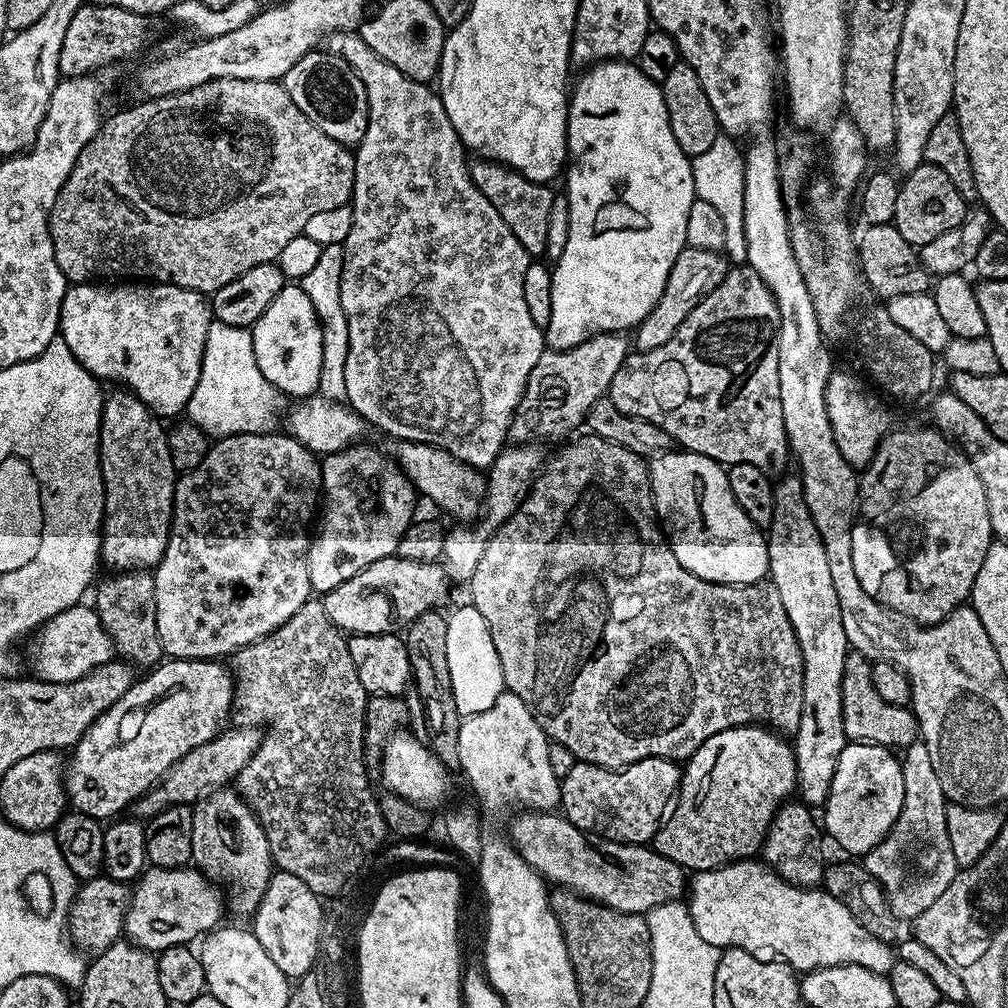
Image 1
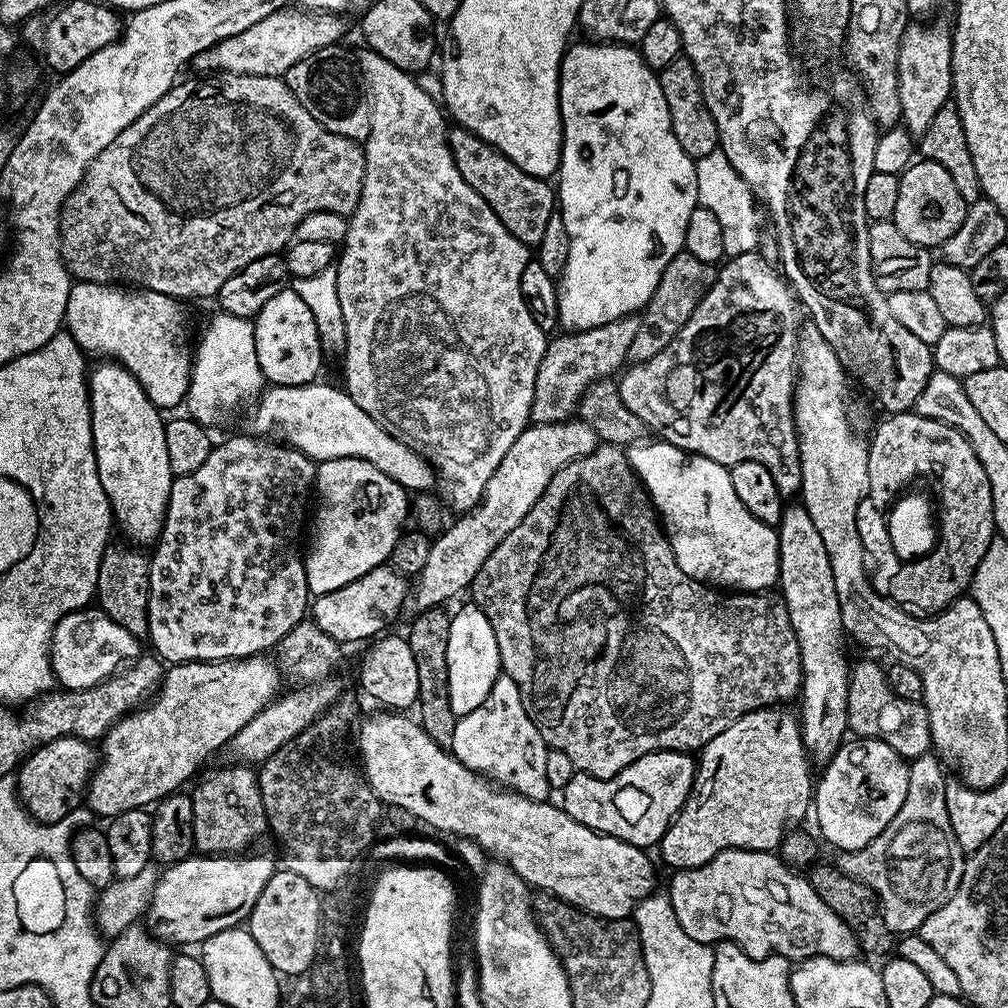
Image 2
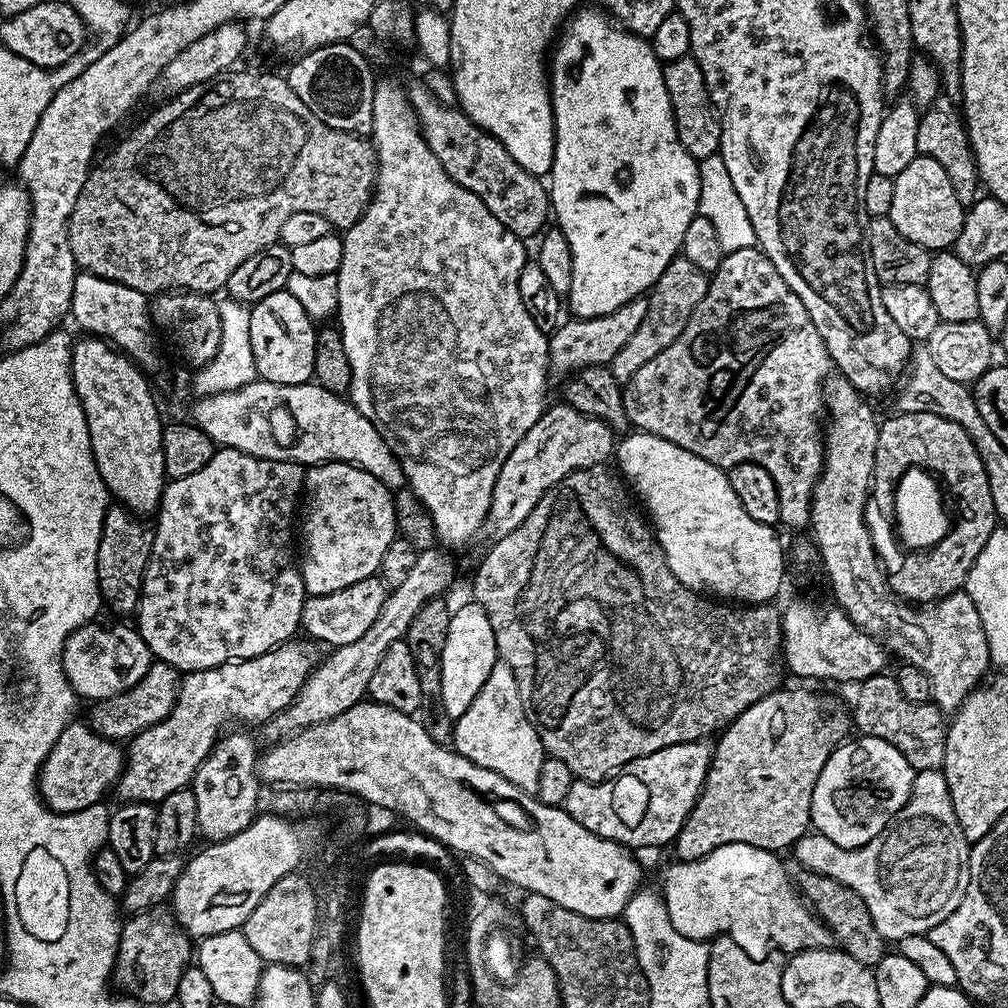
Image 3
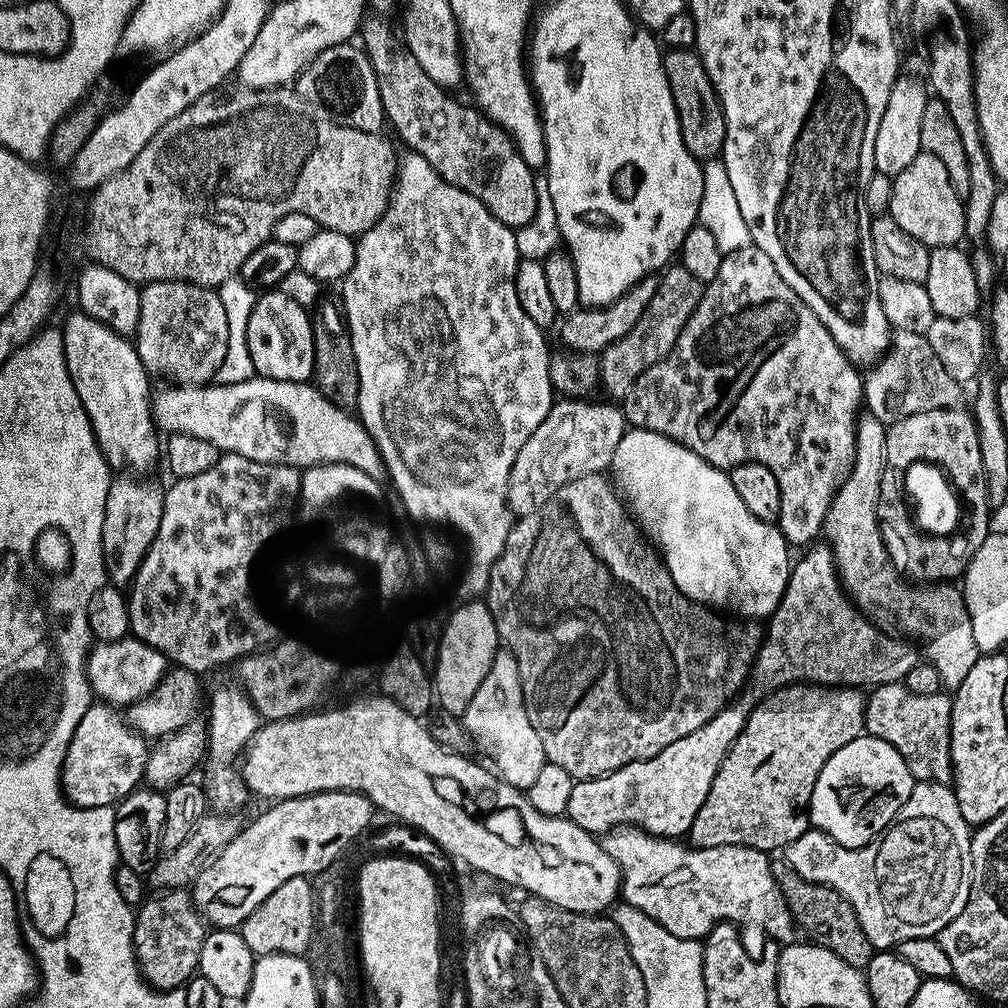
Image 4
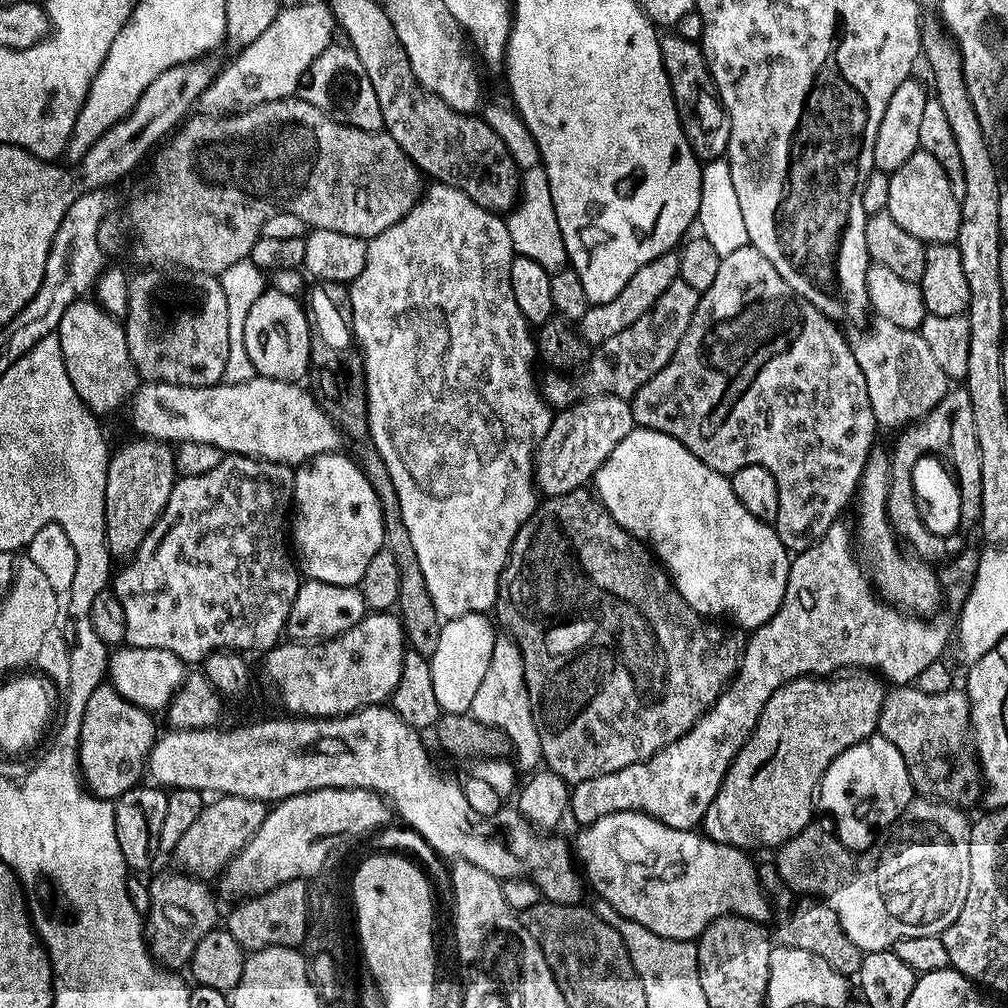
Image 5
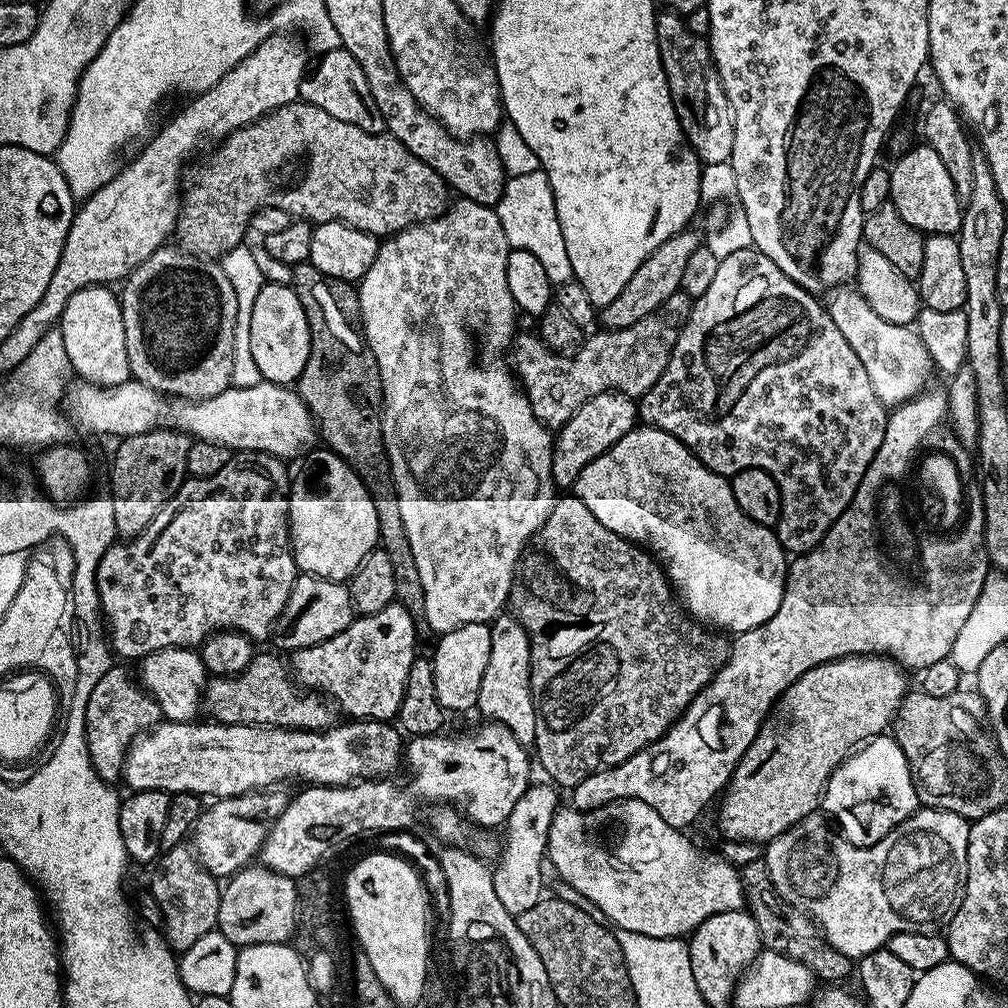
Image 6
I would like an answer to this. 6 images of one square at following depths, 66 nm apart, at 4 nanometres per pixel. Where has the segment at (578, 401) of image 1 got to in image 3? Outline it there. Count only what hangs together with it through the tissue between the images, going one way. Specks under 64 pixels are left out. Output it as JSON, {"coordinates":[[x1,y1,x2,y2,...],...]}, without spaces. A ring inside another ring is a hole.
{"coordinates":[[647,295,626,302,626,306,618,306,605,316,594,318,568,318,561,323,555,332,548,336,548,362,553,373,571,374,586,366,611,365,614,354,626,346,626,341,642,326,642,318,646,318]]}

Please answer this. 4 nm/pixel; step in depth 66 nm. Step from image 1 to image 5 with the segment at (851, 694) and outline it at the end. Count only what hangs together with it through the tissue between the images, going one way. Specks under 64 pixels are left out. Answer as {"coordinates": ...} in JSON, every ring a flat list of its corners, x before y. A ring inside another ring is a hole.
{"coordinates":[[896,686,884,697,880,711,879,735,886,738,902,754,908,767,908,777,921,797,955,804,968,810,982,796,982,773,973,749,970,747,970,725,968,722,968,698,963,691,953,690,942,694,922,694,915,686]]}

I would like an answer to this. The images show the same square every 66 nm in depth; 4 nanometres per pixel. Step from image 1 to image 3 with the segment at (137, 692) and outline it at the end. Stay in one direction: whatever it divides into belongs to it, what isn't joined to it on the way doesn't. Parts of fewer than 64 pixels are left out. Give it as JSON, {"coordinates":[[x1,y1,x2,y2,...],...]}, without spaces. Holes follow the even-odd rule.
{"coordinates":[[289,642,286,644,280,644,277,648,271,648,266,654,258,654,254,658,249,660,233,660,231,664,223,664,217,668,211,668,210,670,202,670,201,672,187,673,180,681,180,689,176,695,176,704,170,710,170,714,162,722,158,722,154,726,150,726,146,730,142,730,138,735,133,736,130,743,126,748,126,763,124,765,124,772,120,775,120,779,116,782,114,789,115,795,118,794,119,798,124,802,135,802,137,804,156,804,159,801,164,800,170,794,174,794,174,790,182,790,189,787,194,778,194,774,198,770,198,766,202,766,202,762,210,754,210,750,216,745,217,740,220,739,222,733,229,727,228,724,231,720,241,720,244,724,255,724,255,726,261,726,267,723,268,720,275,718,278,713,285,711,288,706,295,702,296,697,299,696,302,690,303,684,307,678,313,672,318,664,318,657,316,658,316,652,311,648,313,645,308,644,296,644,297,642]]}

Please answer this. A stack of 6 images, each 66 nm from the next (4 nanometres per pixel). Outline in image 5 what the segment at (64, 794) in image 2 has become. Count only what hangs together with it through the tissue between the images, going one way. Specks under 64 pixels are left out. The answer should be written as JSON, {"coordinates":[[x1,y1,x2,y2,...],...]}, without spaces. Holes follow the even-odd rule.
{"coordinates":[[111,682,97,684,86,710,82,714,80,727,80,775,83,787,87,788,97,801,115,802,126,790,141,783,140,775,146,772,148,756,158,739,153,713,137,704,131,704]]}

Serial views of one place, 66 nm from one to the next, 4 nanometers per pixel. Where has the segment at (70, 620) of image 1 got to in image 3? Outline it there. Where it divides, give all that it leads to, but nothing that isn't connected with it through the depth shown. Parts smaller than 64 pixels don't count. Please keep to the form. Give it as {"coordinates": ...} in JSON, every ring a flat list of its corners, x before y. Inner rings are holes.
{"coordinates":[[96,622,81,623,80,627,75,628,68,635,68,640,64,644,64,673,81,701,99,702,114,698,118,694,130,690,138,682,142,682,142,678,146,678,146,674,154,662,154,657,135,627,128,625,127,628,124,624,116,624,113,628,103,628,100,624,92,623]]}

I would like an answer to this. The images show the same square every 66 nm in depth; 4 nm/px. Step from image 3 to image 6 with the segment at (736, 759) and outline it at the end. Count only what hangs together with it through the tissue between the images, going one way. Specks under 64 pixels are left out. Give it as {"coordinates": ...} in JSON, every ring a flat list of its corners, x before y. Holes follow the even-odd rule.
{"coordinates":[[844,656,841,660,831,660,822,666,814,666,814,670,806,670,802,678,795,680,774,705,774,711,760,727,760,732,754,738,754,742,746,750,744,757,738,762,736,769,733,770,732,778,727,784,726,791,723,793,720,804,720,832,728,840,741,840,744,844,767,845,768,841,778,838,790,826,802,822,802,818,813,815,821,807,824,788,828,784,828,779,832,776,832,771,838,765,847,760,853,752,857,751,865,742,873,740,876,736,883,736,889,731,890,725,896,718,898,706,902,706,904,697,910,691,908,685,909,673,900,667,899,662,891,660,888,656]]}

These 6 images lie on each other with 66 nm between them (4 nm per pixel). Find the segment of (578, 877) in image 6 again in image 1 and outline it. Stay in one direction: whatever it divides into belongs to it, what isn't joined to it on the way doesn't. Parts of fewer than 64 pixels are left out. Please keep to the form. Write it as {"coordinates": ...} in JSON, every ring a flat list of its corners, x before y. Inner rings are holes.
{"coordinates":[[756,858,733,860,721,868,711,868,709,872,697,872,691,877,690,891,686,896,688,913,694,922,694,930,710,946,719,948,741,948,757,954,771,954,779,958,797,973,807,974,819,968,830,966,866,966,866,970,883,972,892,971,898,963,897,953,883,940,883,935,866,930,854,914,838,898,829,892,815,888,799,888,772,871,767,864]]}

